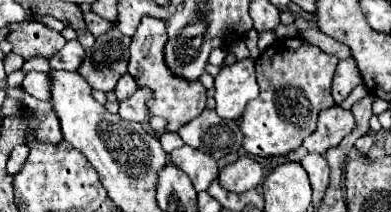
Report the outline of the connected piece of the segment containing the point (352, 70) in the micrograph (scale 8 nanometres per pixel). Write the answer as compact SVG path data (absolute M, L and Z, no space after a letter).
M351 57L347 60L339 61L333 78L333 98L339 104L341 100L347 98L347 94L361 82L361 74L355 60Z

